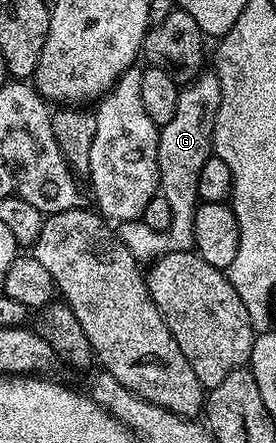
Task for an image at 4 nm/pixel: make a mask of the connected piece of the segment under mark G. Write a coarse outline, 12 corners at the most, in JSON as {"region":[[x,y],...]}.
{"region":[[216,71],[181,88],[159,128],[160,195],[171,226],[129,222],[119,239],[138,262],[190,251],[199,170],[213,155]]}

